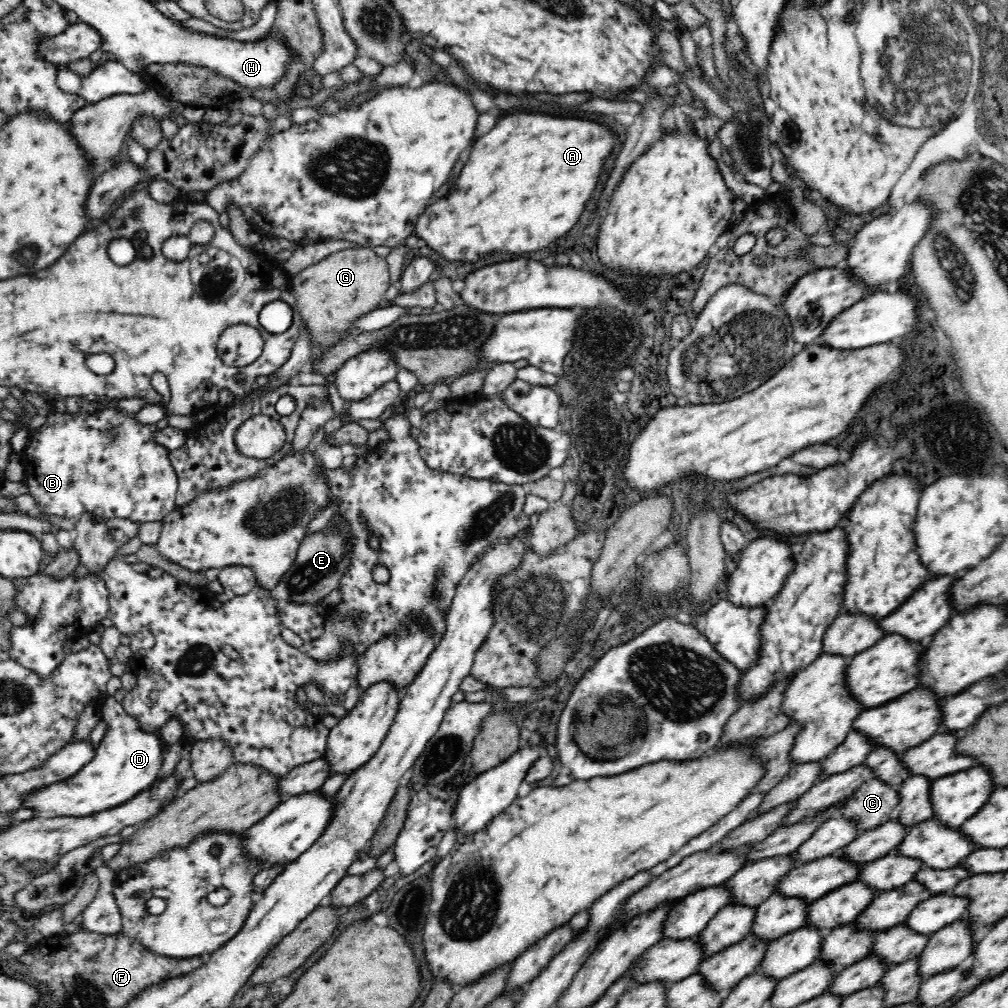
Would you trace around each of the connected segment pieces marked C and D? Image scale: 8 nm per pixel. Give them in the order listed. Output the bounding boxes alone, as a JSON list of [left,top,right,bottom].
[[843,777,900,831],[24,697,168,818]]

